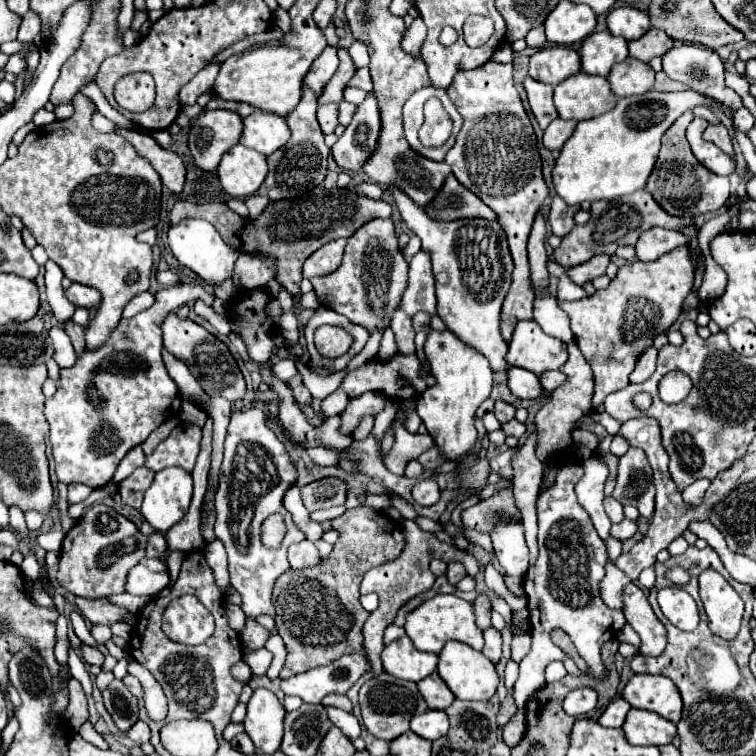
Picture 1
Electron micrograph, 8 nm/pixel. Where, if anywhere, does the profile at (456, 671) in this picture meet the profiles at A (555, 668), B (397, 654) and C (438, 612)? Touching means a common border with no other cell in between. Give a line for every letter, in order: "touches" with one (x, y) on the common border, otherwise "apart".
A: apart
B: touches (437, 662)
C: touches (462, 642)

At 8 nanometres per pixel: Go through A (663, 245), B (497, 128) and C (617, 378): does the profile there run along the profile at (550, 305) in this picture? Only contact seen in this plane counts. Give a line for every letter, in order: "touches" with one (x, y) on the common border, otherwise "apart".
A: apart
B: touches (532, 306)
C: touches (568, 318)

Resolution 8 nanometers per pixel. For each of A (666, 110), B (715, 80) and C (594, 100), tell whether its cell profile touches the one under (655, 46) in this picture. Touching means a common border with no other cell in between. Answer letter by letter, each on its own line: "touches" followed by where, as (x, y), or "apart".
A: apart
B: touches (667, 50)
C: apart

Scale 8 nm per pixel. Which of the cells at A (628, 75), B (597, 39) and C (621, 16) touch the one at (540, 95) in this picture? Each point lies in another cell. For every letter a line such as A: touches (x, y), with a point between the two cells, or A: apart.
A: apart
B: apart
C: apart

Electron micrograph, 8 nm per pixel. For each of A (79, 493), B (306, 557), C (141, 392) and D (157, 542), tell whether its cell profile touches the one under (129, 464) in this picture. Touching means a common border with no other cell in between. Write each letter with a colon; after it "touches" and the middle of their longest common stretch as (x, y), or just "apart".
A: apart
B: apart
C: touches (121, 460)
D: apart

